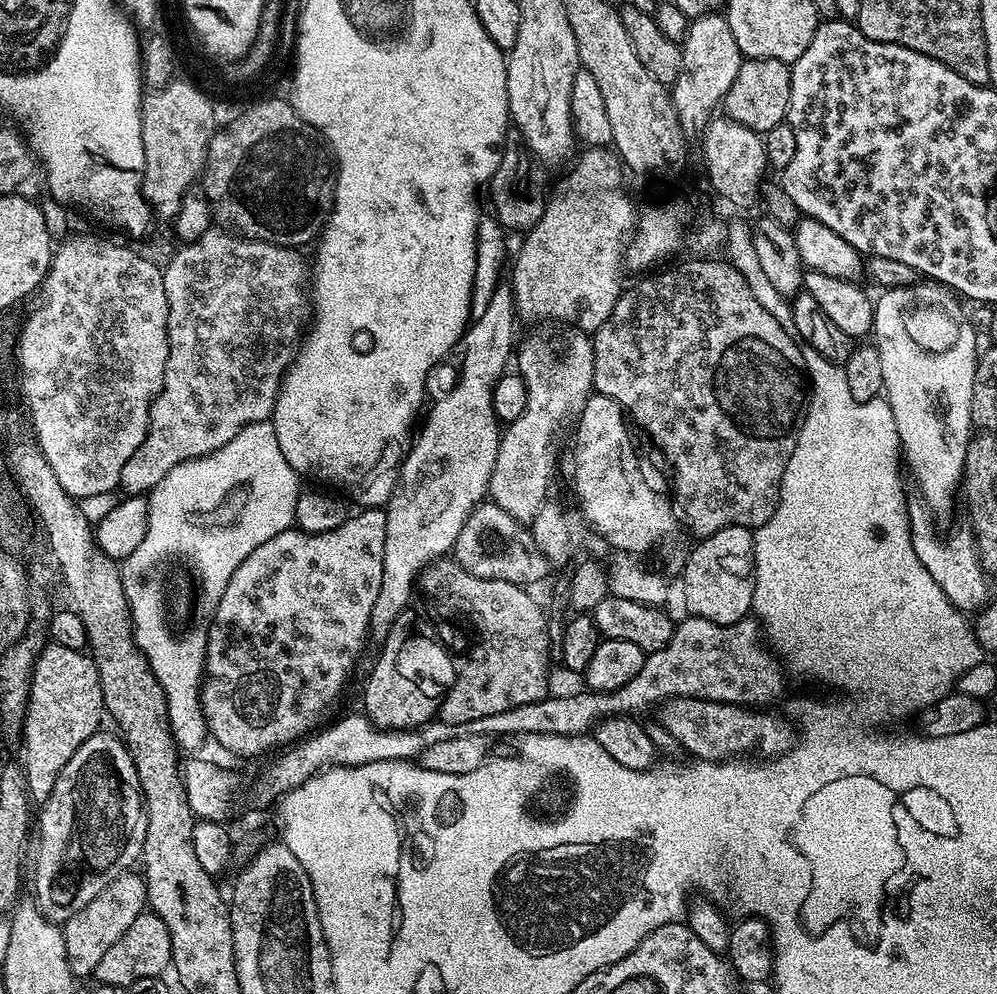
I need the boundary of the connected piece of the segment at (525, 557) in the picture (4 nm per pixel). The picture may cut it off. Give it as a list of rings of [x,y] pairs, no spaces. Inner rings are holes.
[[[481,502],[472,509],[456,539],[454,556],[460,559],[465,573],[475,574],[483,580],[511,580],[523,585],[531,576],[536,580],[546,579],[550,571],[548,559],[532,541],[531,531],[491,502]]]

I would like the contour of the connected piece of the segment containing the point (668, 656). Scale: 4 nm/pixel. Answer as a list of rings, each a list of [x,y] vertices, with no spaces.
[[[688,616],[673,627],[672,637],[662,648],[645,655],[642,670],[630,682],[617,692],[605,695],[603,700],[612,714],[644,712],[651,704],[659,705],[673,696],[695,696],[697,700],[712,700],[715,704],[772,706],[768,704],[784,692],[783,671],[781,661],[766,647],[762,629],[755,619],[715,624]]]

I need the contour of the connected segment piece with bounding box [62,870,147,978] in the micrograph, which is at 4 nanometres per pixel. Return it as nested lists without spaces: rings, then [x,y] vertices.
[[[134,870],[123,872],[110,882],[102,893],[82,910],[75,912],[63,923],[64,945],[71,972],[75,977],[90,976],[97,968],[99,959],[129,928],[134,918],[147,907],[147,888],[141,873]]]

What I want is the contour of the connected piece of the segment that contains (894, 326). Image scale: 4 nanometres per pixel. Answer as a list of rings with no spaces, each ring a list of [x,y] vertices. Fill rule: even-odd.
[[[920,286],[913,287],[885,287],[882,294],[874,300],[872,309],[872,331],[874,343],[878,350],[878,358],[882,358],[882,378],[884,379],[883,395],[886,397],[890,410],[894,414],[896,423],[896,433],[900,439],[902,449],[902,460],[912,471],[914,479],[920,483],[920,492],[924,495],[924,500],[936,512],[944,512],[952,504],[952,499],[958,496],[958,485],[964,479],[964,463],[966,462],[966,446],[973,433],[972,411],[970,410],[970,394],[972,393],[972,383],[974,382],[974,370],[976,369],[976,358],[978,347],[976,348],[976,332],[964,321],[964,316],[960,313],[960,308],[954,301],[948,300],[943,304],[932,292],[923,292]]]

